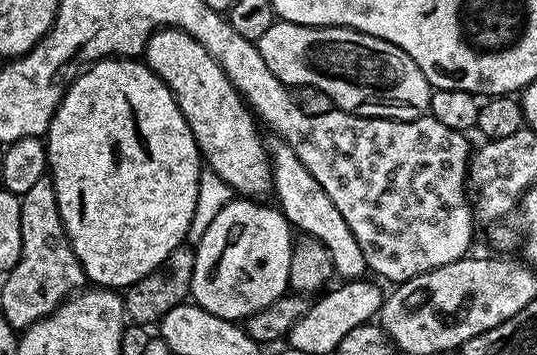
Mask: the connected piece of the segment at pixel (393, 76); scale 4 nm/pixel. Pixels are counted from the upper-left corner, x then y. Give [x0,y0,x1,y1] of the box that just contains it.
[256,20,434,120]

